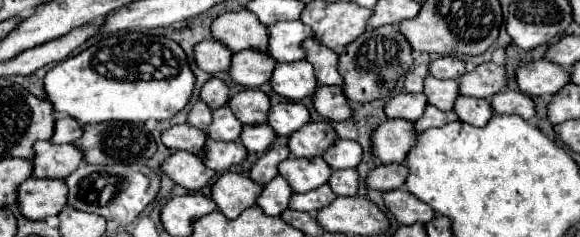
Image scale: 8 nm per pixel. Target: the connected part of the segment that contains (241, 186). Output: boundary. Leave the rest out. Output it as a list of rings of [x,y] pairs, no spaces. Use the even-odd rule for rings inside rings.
[[[225,172],[213,184],[211,198],[227,218],[237,218],[245,208],[255,206],[261,192],[263,186],[255,184],[251,178],[237,172]]]

